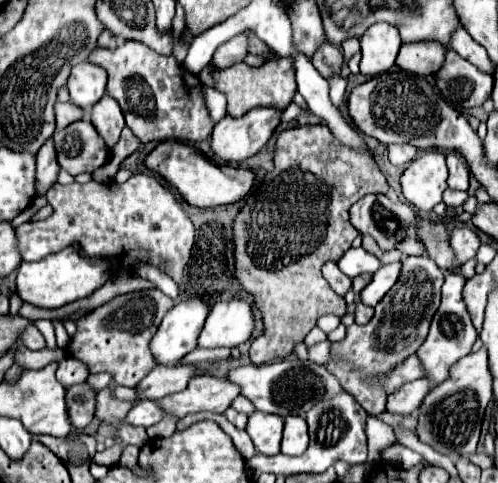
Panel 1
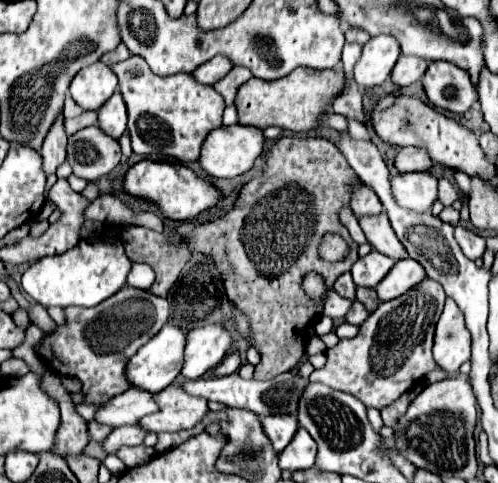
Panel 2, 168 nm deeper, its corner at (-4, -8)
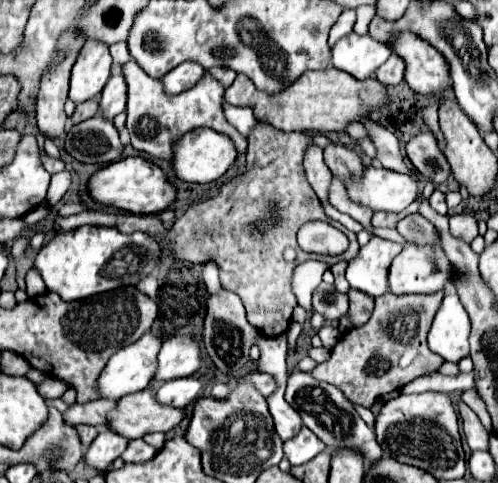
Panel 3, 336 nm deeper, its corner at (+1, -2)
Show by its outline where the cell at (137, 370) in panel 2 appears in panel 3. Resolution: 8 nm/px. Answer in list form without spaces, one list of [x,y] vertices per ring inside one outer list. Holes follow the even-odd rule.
[[[147,332],[137,342],[117,350],[117,354],[113,354],[113,358],[107,362],[105,370],[101,372],[101,378],[99,378],[101,396],[119,400],[119,398],[123,398],[127,394],[145,390],[149,386],[149,380],[153,380],[153,376],[157,372],[157,354],[161,350],[161,344],[163,344],[161,338],[157,338],[155,334]]]

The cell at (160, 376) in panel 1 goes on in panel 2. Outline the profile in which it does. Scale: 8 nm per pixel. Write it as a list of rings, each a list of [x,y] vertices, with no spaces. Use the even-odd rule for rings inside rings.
[[[130,388],[114,398],[110,398],[108,402],[104,402],[96,414],[94,420],[112,428],[118,426],[126,426],[126,424],[136,424],[138,418],[156,412],[156,402],[154,396],[150,392],[138,390],[138,388]]]

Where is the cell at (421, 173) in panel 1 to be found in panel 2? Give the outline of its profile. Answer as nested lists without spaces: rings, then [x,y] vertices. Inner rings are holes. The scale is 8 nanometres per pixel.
[[[426,172],[392,176],[390,186],[396,204],[414,212],[430,210],[432,202],[438,198],[438,180]]]

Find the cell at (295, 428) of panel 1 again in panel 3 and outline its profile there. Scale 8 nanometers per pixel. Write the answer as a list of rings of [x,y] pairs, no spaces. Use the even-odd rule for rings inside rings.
[[[305,426],[301,428],[297,436],[283,442],[283,452],[285,452],[285,458],[291,462],[291,466],[305,464],[307,460],[315,458],[323,450],[325,446],[321,446],[321,440],[317,440],[315,434],[309,432]]]

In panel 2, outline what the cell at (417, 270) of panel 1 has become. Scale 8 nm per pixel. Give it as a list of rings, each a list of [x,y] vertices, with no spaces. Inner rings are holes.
[[[426,278],[410,292],[394,300],[380,302],[380,306],[362,322],[358,336],[340,340],[338,346],[326,352],[326,366],[314,370],[310,374],[310,382],[322,382],[340,392],[348,392],[362,400],[366,408],[382,410],[420,382],[426,372],[436,368],[432,358],[432,338],[444,300],[446,294],[442,292],[442,286]]]

